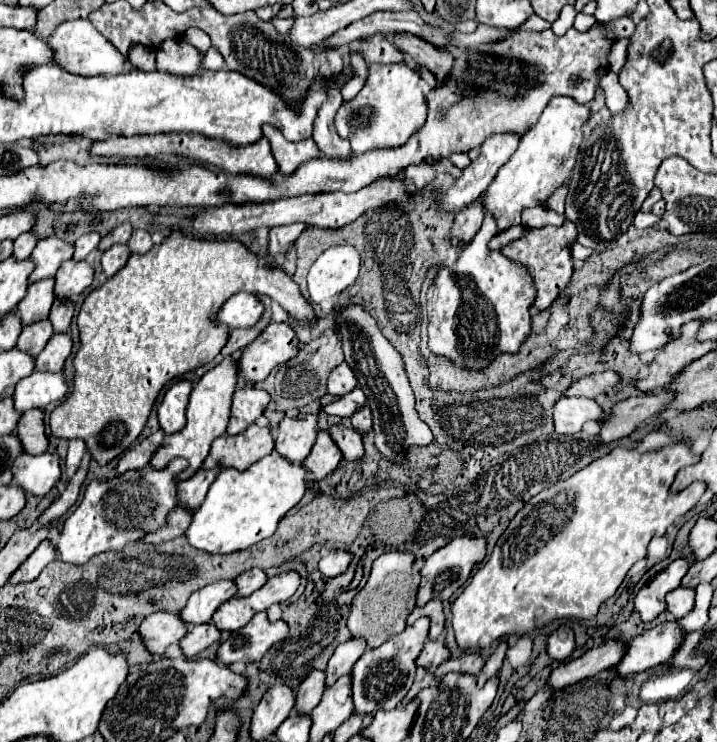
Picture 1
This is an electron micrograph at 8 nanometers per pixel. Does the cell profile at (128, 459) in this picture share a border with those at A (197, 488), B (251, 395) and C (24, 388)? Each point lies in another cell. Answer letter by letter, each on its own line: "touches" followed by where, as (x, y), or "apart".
A: apart
B: apart
C: apart

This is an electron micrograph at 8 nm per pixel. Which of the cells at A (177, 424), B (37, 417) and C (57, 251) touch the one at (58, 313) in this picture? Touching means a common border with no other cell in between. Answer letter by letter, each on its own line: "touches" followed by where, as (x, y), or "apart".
A: apart
B: apart
C: apart

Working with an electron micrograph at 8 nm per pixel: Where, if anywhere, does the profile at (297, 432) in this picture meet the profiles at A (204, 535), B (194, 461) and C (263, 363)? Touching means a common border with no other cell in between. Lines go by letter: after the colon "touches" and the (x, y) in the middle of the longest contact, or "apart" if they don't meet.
A: touches (285, 458)
B: apart
C: apart

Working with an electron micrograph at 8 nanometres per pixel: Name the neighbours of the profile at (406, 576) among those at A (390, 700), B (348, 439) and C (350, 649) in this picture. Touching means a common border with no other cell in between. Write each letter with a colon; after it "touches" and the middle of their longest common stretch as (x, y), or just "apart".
A: touches (387, 639)
B: apart
C: touches (362, 637)

